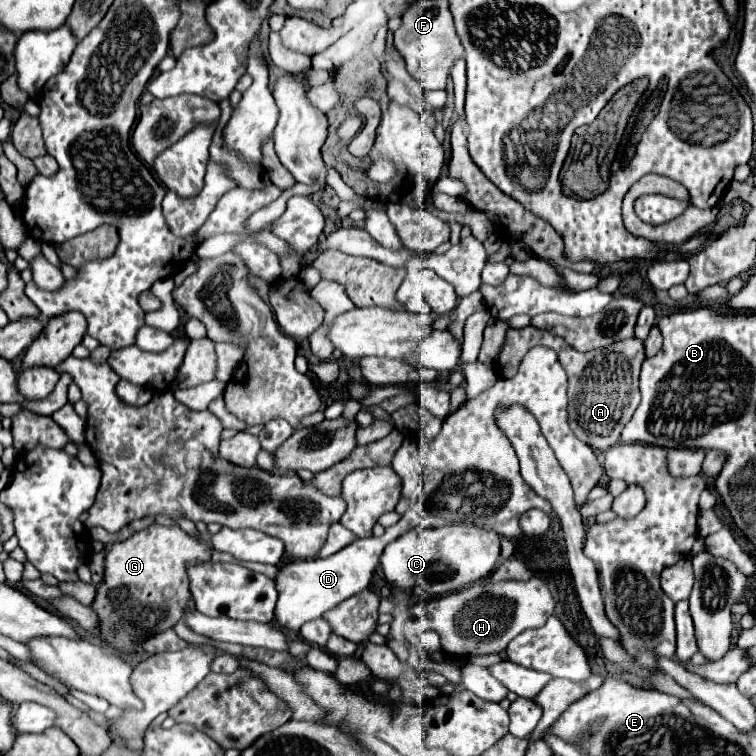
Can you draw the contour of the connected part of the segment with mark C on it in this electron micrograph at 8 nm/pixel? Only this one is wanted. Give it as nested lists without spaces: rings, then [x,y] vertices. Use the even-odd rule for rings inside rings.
[[[445,525],[435,529],[415,527],[389,543],[381,557],[381,567],[389,583],[401,589],[421,585],[429,595],[445,595],[485,579],[501,553],[499,533],[479,529],[475,525]]]

